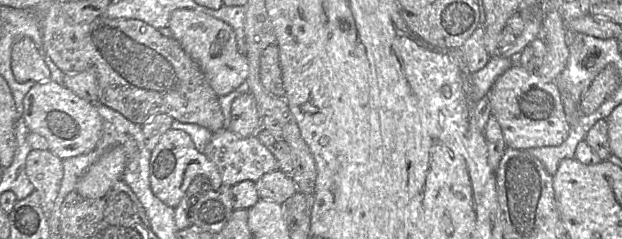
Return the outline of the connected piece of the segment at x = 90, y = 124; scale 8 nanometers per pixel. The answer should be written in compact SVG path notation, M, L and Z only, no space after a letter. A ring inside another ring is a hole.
M52 79L35 83L23 98L23 118L30 131L46 138L49 150L62 160L95 149L103 121L95 106Z

